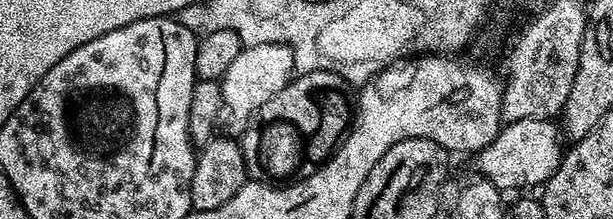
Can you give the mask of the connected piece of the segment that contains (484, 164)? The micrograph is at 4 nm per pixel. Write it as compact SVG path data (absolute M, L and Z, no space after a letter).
M552 119L509 121L501 128L499 135L486 148L479 151L479 176L483 180L494 183L501 191L516 189L524 184L543 186L560 166L562 156L560 137L562 138L561 130L557 122Z

